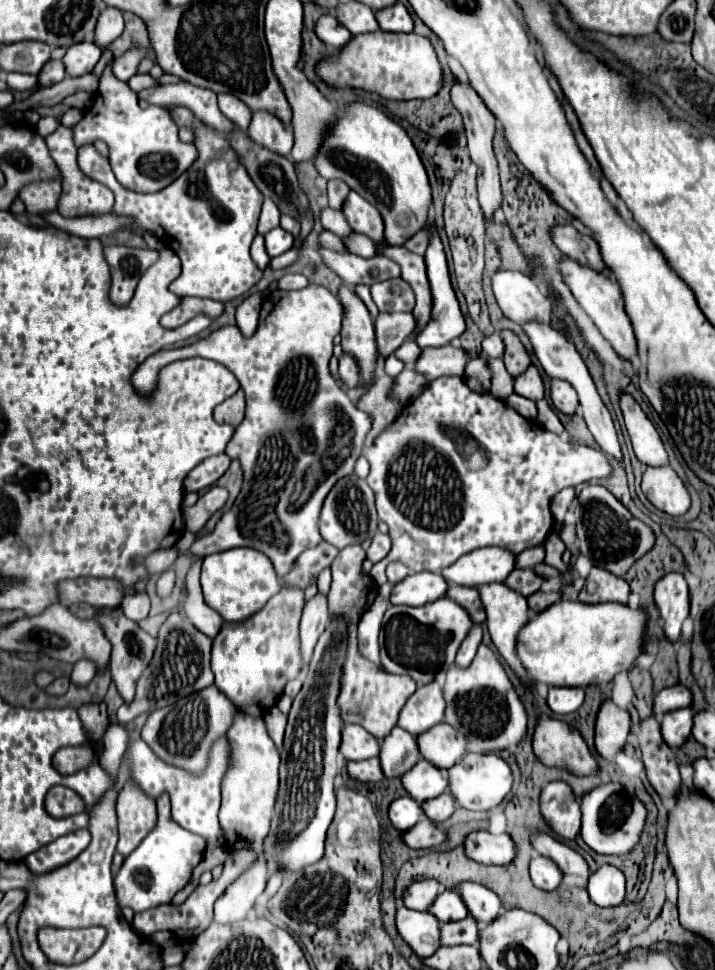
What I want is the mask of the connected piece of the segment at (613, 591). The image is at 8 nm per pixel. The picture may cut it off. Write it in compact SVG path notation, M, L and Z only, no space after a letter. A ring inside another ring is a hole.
M591 568L585 586L579 592L579 600L587 604L597 604L597 602L627 604L627 596L629 596L629 584L619 576L605 572L603 568Z

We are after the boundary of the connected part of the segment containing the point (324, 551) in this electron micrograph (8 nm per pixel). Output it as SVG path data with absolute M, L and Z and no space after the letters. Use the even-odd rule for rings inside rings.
M321 542L319 546L303 552L295 564L295 568L283 578L283 582L287 586L299 586L299 588L305 588L309 584L309 580L313 576L317 576L323 568L331 566L331 562L335 560L337 556L337 548L333 548L331 544L327 542Z

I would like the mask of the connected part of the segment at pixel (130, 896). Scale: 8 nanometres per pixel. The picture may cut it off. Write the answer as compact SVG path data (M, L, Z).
M161 794L157 798L157 812L159 820L157 826L147 834L147 838L125 858L119 874L115 876L115 890L117 890L117 902L121 908L129 906L135 912L143 912L149 908L155 908L159 904L167 904L173 900L173 896L185 888L185 884L191 878L193 868L201 862L203 850L205 850L205 838L183 830L177 822L171 818L169 810L169 796Z

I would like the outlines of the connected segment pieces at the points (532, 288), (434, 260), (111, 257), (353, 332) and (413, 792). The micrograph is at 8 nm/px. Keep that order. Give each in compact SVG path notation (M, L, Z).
M499 270L493 276L493 292L499 308L509 320L517 324L523 324L525 320L537 320L543 324L551 322L551 298L547 292L541 292L539 284L531 276Z
M433 228L433 234L431 234L431 242L429 242L429 248L425 252L425 264L427 264L427 276L429 276L429 282L431 282L431 290L433 290L433 312L431 312L431 320L429 324L421 330L421 334L417 336L417 344L421 348L429 348L429 346L445 346L449 344L453 338L461 336L465 332L465 320L463 320L463 314L459 310L459 302L457 302L457 296L455 296L455 290L451 286L451 278L449 278L449 268L447 268L447 258L445 258L445 250L443 250L443 244L439 240L439 234L437 234L437 228Z
M109 246L105 248L105 258L111 266L111 300L119 306L133 298L135 286L145 272L157 260L157 252L149 248L127 248Z
M341 284L337 298L341 300L341 306L345 308L345 320L341 326L343 352L349 352L355 356L361 368L361 380L369 386L375 380L377 362L379 362L373 318L369 310L365 308L363 300L353 292L351 286Z
M423 758L409 772L405 772L405 776L401 776L401 782L407 794L419 804L425 800L437 798L447 790L445 772L441 772L439 768L435 768L431 762Z

